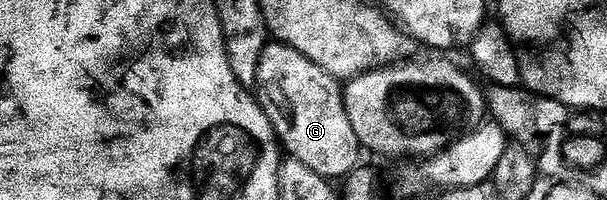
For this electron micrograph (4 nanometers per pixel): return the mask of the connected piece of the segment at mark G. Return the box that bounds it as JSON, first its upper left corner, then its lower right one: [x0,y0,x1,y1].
[253,42,360,178]

